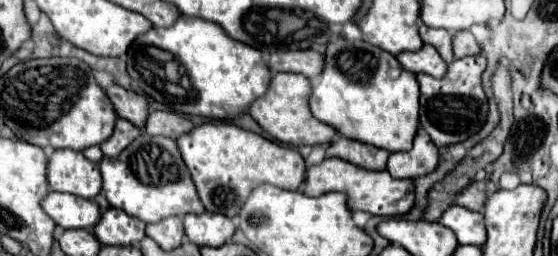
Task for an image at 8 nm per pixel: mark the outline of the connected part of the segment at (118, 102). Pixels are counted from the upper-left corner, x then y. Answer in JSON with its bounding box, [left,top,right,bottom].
[104,83,148,129]

